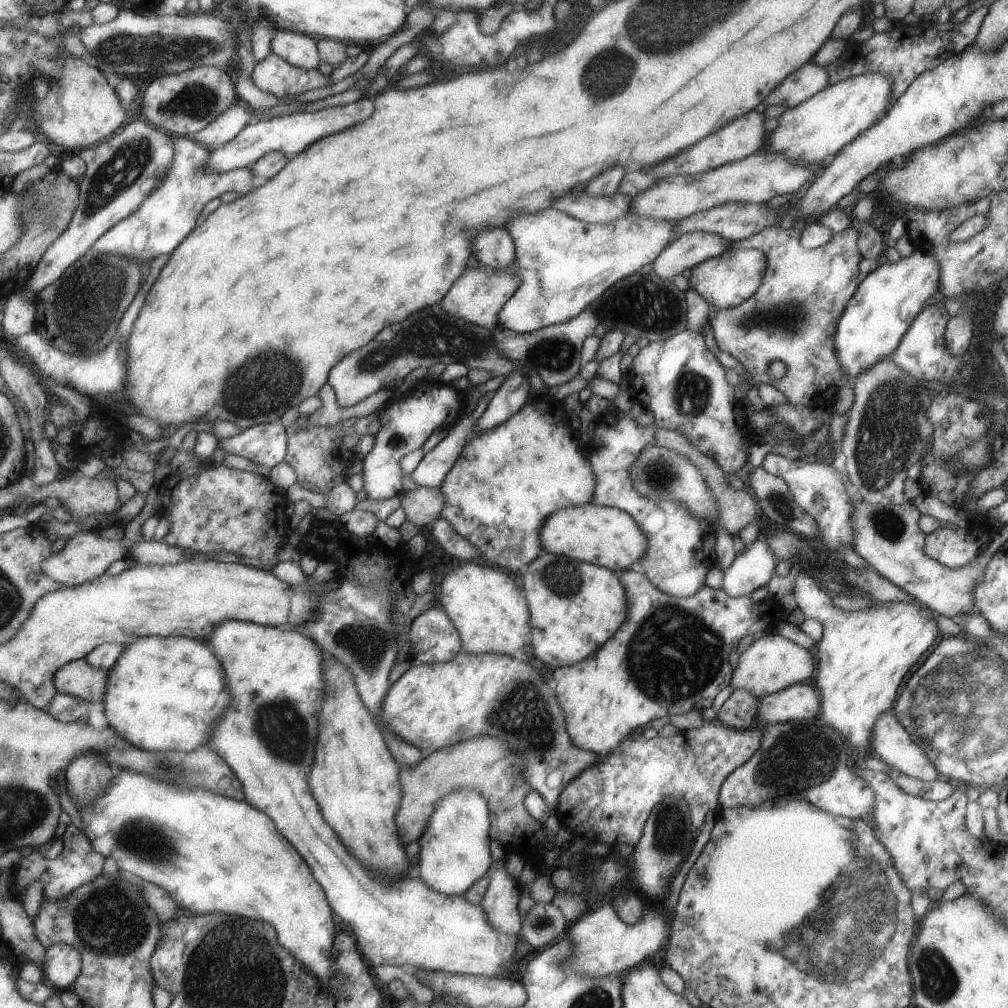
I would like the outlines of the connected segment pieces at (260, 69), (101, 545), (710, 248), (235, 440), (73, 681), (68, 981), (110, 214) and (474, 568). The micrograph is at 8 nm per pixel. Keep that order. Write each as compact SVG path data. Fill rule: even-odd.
M273 52L256 61L250 77L259 90L283 100L324 87L329 80L329 76L321 75L317 69L306 71L291 66Z
M97 530L79 531L65 540L62 550L44 558L40 562L39 568L46 577L58 582L61 587L74 587L103 574L114 560L127 558L124 549L127 543L129 541L125 538L119 541L103 540L98 537Z
M691 231L677 236L652 260L652 271L661 280L669 281L686 268L723 254L730 242L718 234Z
M278 422L259 423L242 429L238 435L218 439L218 448L271 469L284 460L286 431Z
M83 659L60 666L54 674L53 684L57 693L78 698L80 701L101 702L106 685L106 674L91 668Z
M65 943L52 944L46 947L43 966L43 978L61 990L69 989L80 973L79 951Z
M144 119L139 122L131 122L121 127L117 134L112 134L107 139L76 151L76 155L86 164L86 171L78 185L78 205L75 207L67 228L45 249L39 262L35 265L32 273L28 276L23 290L32 292L36 296L43 288L55 282L65 272L65 269L75 262L76 258L83 256L91 250L91 245L104 232L107 232L119 219L131 214L141 201L153 190L161 180L161 176L168 171L172 151L172 136L169 136L161 129L153 127Z
M461 562L460 566L449 568L441 586L439 586L439 604L447 613L447 618L458 632L461 652L469 654L497 653L512 657L519 648L532 641L528 621L527 604L524 592L515 586L514 574L499 567L489 568L481 562Z

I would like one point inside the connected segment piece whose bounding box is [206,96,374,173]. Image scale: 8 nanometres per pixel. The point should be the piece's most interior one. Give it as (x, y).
(290, 134)

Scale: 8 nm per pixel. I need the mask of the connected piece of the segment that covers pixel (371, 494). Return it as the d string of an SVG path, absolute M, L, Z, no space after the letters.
M425 380L414 384L413 388L403 394L393 397L376 415L381 426L374 434L371 450L361 457L362 488L366 491L366 498L383 500L400 496L401 468L399 458L408 452L413 452L423 446L433 430L446 431L463 415L464 398L462 392L451 385Z

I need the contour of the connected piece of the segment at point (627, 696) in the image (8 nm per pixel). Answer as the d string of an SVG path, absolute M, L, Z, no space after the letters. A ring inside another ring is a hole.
M636 567L625 569L617 572L617 576L621 586L624 588L624 601L626 602L625 622L619 626L617 632L609 637L607 642L603 642L591 654L581 659L581 662L564 667L557 667L553 671L552 677L556 681L554 693L556 694L559 706L564 714L564 725L572 740L572 743L583 749L584 751L591 751L598 755L608 753L614 746L617 746L625 737L631 735L635 728L641 727L655 718L661 716L673 716L674 714L685 714L690 710L703 710L711 706L713 698L723 690L725 686L730 684L732 668L727 661L727 656L735 650L737 643L743 636L752 635L754 632L771 633L773 626L781 619L786 618L788 614L779 614L777 610L770 610L761 613L759 606L749 600L749 596L730 597L725 594L725 591L720 589L712 589L707 585L701 585L699 590L696 590L691 596L673 597L657 590L648 580L647 577L640 572Z

